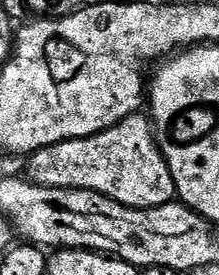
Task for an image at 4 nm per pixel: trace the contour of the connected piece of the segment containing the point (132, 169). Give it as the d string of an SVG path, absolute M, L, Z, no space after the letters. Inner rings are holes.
M137 115L130 116L104 134L42 148L27 159L27 179L42 187L90 189L134 209L167 207L174 200L172 174L160 150L138 138L138 121Z

